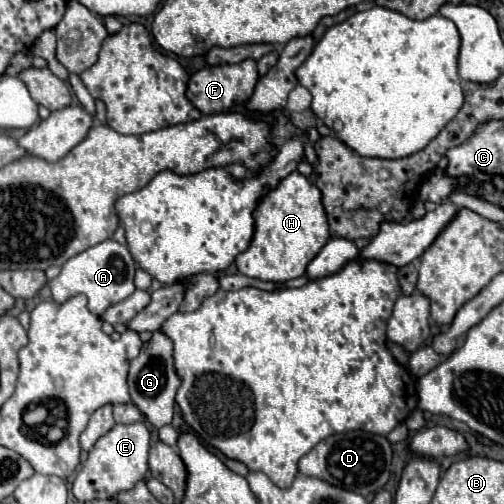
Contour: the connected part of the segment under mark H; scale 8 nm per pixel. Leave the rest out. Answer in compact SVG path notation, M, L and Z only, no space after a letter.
M291 172L279 182L279 188L271 188L269 194L261 198L255 210L257 238L251 240L247 252L241 252L235 258L239 272L269 282L285 282L303 276L307 264L329 240L329 224L321 204L319 188L303 174Z

